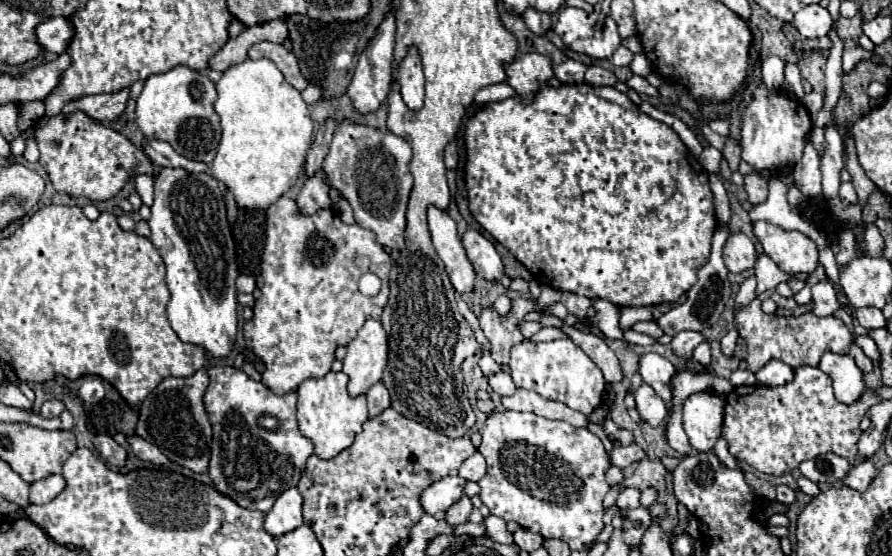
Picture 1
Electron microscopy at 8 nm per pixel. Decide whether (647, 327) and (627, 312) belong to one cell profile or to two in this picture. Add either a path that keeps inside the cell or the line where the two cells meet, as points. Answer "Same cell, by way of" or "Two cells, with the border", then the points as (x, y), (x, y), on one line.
Two cells, with the border (632, 328), (634, 326), (634, 323), (640, 321), (653, 320)

